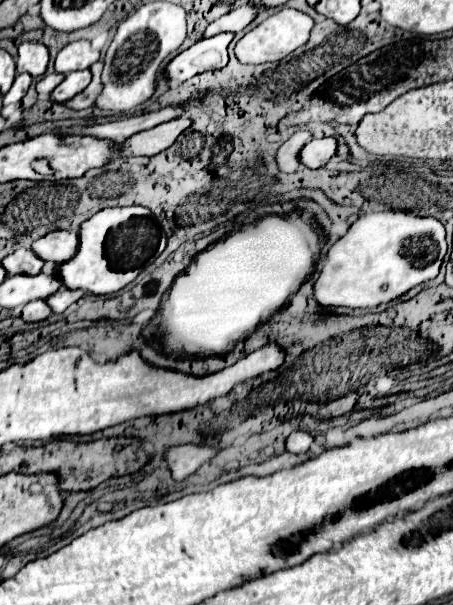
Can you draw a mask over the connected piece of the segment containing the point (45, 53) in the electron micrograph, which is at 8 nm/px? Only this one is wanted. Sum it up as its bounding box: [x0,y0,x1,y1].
[17,42,49,78]

